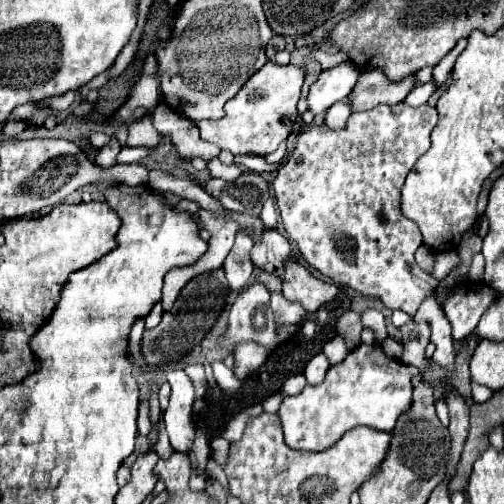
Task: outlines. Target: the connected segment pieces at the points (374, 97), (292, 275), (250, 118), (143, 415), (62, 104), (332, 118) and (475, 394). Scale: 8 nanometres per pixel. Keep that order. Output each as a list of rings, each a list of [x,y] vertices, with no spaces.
[[[365,70],[359,76],[351,92],[353,110],[369,110],[379,104],[393,106],[403,102],[407,94],[415,88],[417,76],[409,76],[403,80],[389,80],[383,70]]]
[[[287,262],[283,274],[283,294],[297,300],[308,313],[313,313],[333,301],[339,294],[339,288],[333,282],[313,276],[313,272],[301,264]]]
[[[267,62],[259,72],[255,72],[245,82],[239,94],[225,104],[225,118],[197,122],[197,128],[201,130],[201,138],[205,142],[217,144],[223,150],[233,152],[235,156],[237,154],[267,156],[275,152],[277,146],[291,134],[291,128],[283,124],[283,118],[295,122],[303,80],[305,80],[305,68],[291,64],[279,66],[275,62]]]
[[[141,402],[139,404],[139,432],[141,434],[149,434],[151,430],[151,422],[149,422],[149,404]]]
[[[69,91],[67,94],[63,94],[63,96],[55,96],[55,98],[47,98],[47,100],[41,100],[41,102],[35,102],[37,106],[47,106],[47,108],[51,108],[53,112],[65,112],[65,110],[69,110],[69,106],[73,104],[73,100],[75,100],[75,96],[79,91]]]
[[[343,98],[341,102],[333,104],[329,110],[327,110],[327,118],[325,118],[325,124],[331,128],[331,130],[339,130],[345,126],[349,114],[351,114],[351,106],[349,98]]]
[[[471,382],[471,388],[472,398],[475,403],[484,403],[492,397],[492,390],[485,386]]]

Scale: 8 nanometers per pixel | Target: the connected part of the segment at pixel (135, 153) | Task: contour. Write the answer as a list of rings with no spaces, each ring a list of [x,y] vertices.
[[[123,146],[116,158],[116,164],[130,164],[140,162],[142,159],[150,155],[152,149],[145,148],[129,148]]]

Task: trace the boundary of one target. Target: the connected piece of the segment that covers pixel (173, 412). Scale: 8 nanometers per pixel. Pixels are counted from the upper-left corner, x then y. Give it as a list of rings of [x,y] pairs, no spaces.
[[[161,364],[161,372],[165,374],[165,380],[173,390],[169,408],[162,414],[169,442],[174,451],[188,452],[196,435],[196,428],[193,426],[193,384],[181,368],[173,370],[169,364]]]

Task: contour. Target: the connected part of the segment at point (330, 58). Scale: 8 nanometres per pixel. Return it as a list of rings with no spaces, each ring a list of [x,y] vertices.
[[[313,48],[311,56],[320,62],[323,70],[329,70],[340,63],[349,61],[349,58],[341,51],[331,53],[323,49]]]

